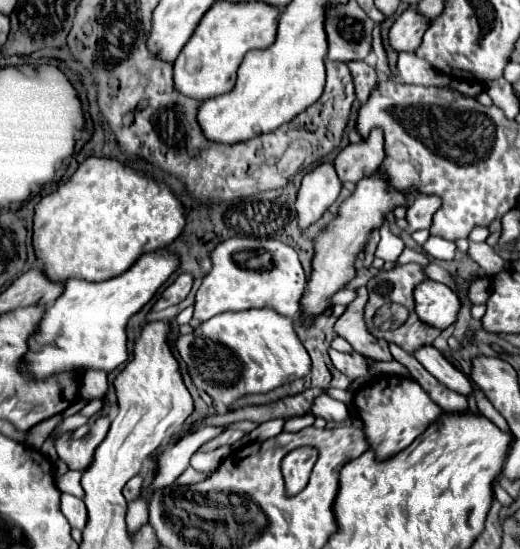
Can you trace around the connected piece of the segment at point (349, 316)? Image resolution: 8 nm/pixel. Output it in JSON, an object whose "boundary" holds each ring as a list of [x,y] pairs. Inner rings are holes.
{"boundary":[[[365,287],[357,289],[357,299],[353,303],[349,303],[347,311],[337,319],[337,333],[341,337],[345,337],[357,353],[361,353],[373,361],[393,361],[387,341],[375,339],[365,325],[367,299],[369,299],[367,289]]]}

